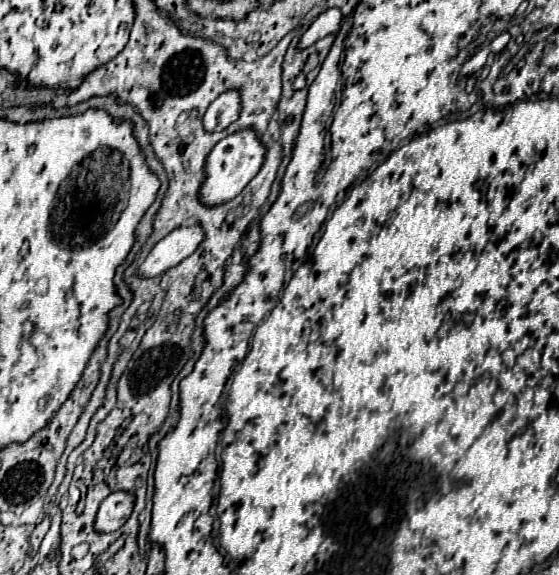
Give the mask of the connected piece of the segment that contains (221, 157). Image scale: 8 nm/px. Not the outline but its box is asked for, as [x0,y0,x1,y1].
[201,128,267,206]

